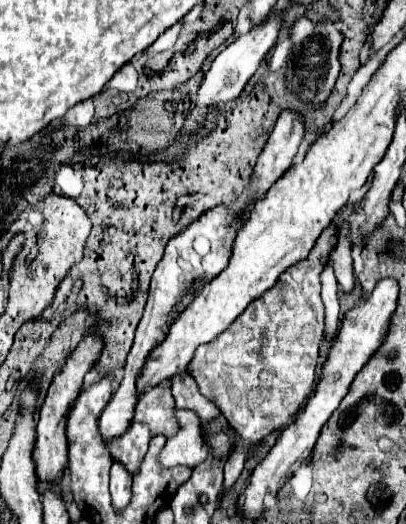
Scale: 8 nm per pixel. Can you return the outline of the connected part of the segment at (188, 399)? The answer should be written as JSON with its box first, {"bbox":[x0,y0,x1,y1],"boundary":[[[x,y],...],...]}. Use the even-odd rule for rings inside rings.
{"bbox":[172,373,220,423],"boundary":[[[180,373],[180,375],[172,377],[172,395],[174,395],[176,407],[196,411],[204,423],[210,423],[212,419],[216,419],[220,415],[220,411],[216,411],[214,403],[210,403],[208,399],[204,399],[200,395],[196,381],[188,373]]]}

